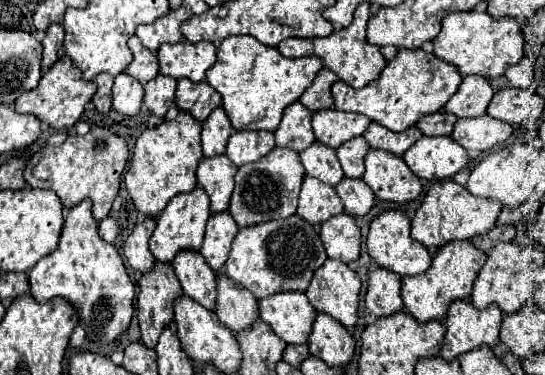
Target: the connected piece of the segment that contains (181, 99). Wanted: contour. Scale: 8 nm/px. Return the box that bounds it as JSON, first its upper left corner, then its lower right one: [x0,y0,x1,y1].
[176,80,220,122]

